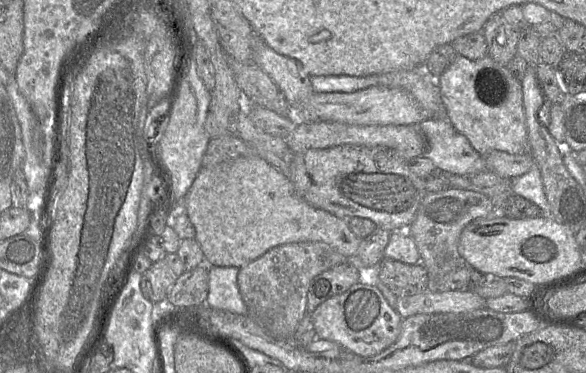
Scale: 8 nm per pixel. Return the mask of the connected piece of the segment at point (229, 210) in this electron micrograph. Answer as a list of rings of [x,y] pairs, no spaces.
[[[257,155],[239,157],[213,167],[201,168],[188,192],[184,196],[184,206],[186,214],[195,228],[195,240],[199,243],[205,257],[205,263],[209,266],[242,268],[250,262],[258,259],[272,248],[297,242],[324,242],[342,255],[346,257],[354,257],[362,241],[361,238],[357,237],[351,231],[347,220],[339,218],[328,211],[315,208],[307,203],[297,194],[294,184],[287,176]]]

